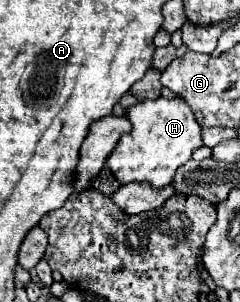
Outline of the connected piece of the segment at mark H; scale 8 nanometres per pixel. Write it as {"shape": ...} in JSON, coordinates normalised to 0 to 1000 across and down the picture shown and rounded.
{"shape":[[[763,325],[588,331],[529,358],[529,391],[554,424],[504,450],[438,536],[438,550],[504,609],[613,603],[646,623],[679,623],[713,603],[729,563],[796,523],[804,497],[846,483],[838,417]]]}

